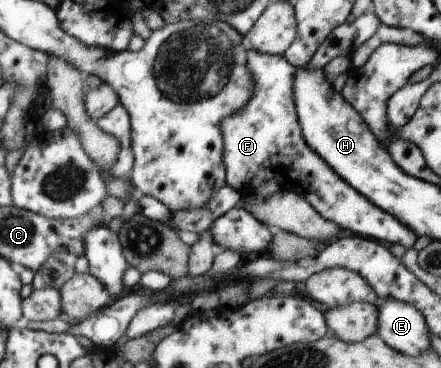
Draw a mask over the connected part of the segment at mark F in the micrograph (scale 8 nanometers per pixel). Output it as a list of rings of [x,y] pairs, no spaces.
[[[246,46],[245,62],[252,71],[253,94],[241,110],[229,114],[220,126],[224,142],[225,185],[243,196],[254,193],[261,182],[275,180],[279,191],[302,196],[323,220],[334,222],[344,233],[411,248],[415,244],[415,234],[339,180],[339,175],[303,140],[300,125],[291,122],[291,112],[294,112],[291,94],[293,67],[283,55],[261,54]]]

